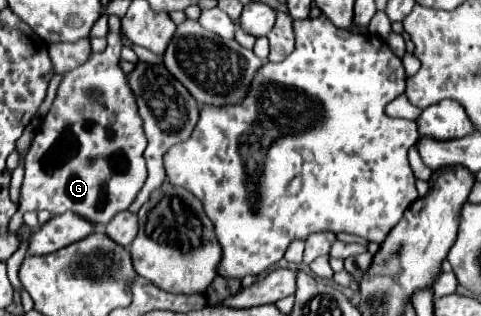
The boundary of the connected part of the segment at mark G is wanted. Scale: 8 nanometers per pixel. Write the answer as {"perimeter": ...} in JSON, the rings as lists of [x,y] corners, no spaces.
{"perimeter":[[[109,17],[109,27],[111,27],[111,31],[109,31],[109,35],[107,35],[107,43],[109,43],[107,49],[105,49],[103,53],[91,53],[91,57],[89,57],[81,67],[77,67],[77,69],[65,73],[65,77],[63,77],[63,81],[61,81],[61,85],[59,85],[59,89],[57,89],[57,97],[55,97],[55,101],[53,101],[53,105],[51,105],[51,111],[49,111],[47,117],[43,119],[43,123],[41,123],[37,135],[33,137],[31,147],[27,149],[27,155],[25,155],[25,177],[23,177],[23,185],[21,185],[21,207],[19,207],[23,213],[47,209],[51,215],[61,215],[61,213],[71,211],[71,213],[75,213],[75,215],[87,219],[89,223],[93,223],[93,225],[97,225],[97,227],[105,227],[117,211],[123,211],[123,209],[127,209],[127,207],[133,203],[133,199],[137,197],[137,193],[141,191],[141,187],[143,187],[143,183],[145,183],[145,179],[147,179],[147,167],[145,167],[145,159],[143,159],[143,151],[145,151],[145,147],[147,147],[147,139],[145,139],[145,133],[143,133],[143,121],[141,121],[139,111],[137,111],[135,93],[131,91],[129,79],[127,79],[127,75],[123,73],[123,69],[121,69],[121,65],[119,65],[119,63],[121,63],[119,53],[121,53],[121,47],[123,47],[123,45],[119,43],[121,19],[119,19],[119,17]]]}

